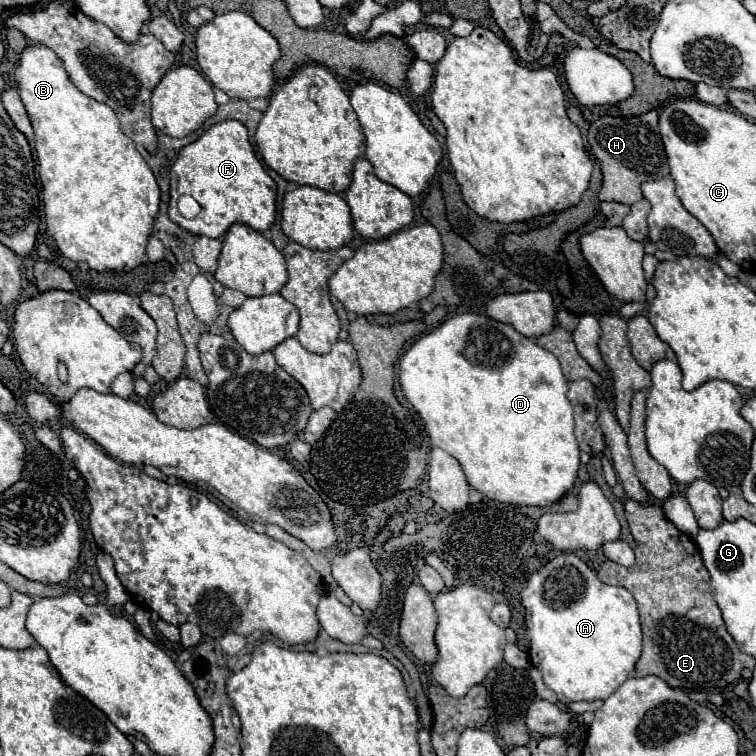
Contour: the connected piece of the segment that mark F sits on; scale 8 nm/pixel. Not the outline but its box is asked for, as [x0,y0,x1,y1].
[169,123,277,239]

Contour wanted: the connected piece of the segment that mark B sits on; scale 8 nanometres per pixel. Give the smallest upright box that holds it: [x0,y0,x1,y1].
[15,45,159,271]

